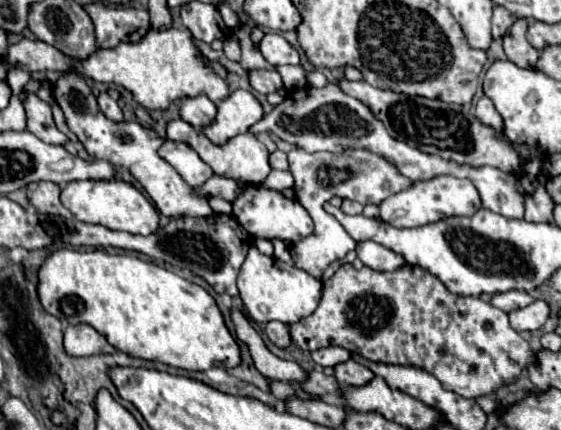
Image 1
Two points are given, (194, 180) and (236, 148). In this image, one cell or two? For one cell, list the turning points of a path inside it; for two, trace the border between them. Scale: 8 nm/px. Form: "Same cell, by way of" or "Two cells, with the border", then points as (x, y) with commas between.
Two cells, with the border (166, 136), (170, 140), (190, 144), (198, 153), (198, 156), (205, 162), (205, 165), (213, 170), (213, 173)

